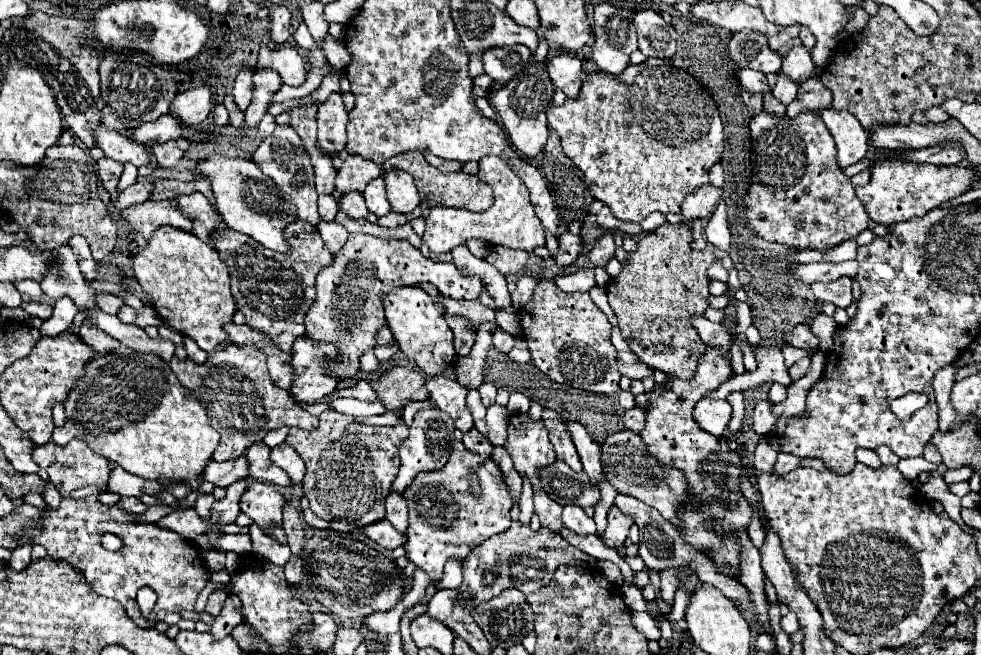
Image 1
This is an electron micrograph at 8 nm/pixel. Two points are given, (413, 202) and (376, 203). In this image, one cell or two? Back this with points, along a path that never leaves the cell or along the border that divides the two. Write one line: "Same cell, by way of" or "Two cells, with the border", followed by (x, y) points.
Two cells, with the border (382, 176), (386, 184), (386, 199), (389, 201), (390, 211)

